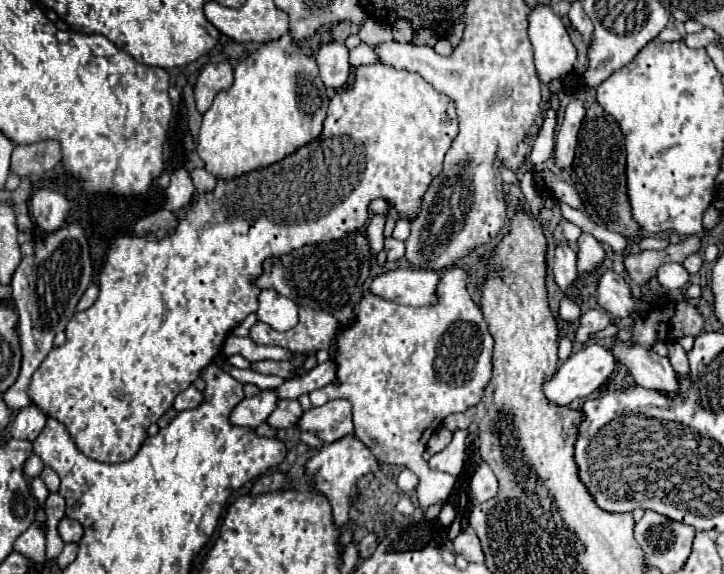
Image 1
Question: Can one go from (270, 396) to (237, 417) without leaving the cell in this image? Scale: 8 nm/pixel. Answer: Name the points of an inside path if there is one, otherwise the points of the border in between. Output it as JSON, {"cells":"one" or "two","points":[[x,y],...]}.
{"cells":"one","points":[[254,422]]}

